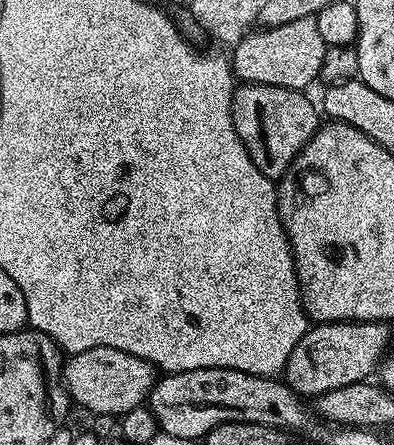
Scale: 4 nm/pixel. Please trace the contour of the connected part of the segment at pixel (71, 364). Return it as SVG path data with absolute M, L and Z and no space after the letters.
M87 348L87 352L72 355L64 363L63 381L69 397L90 415L111 413L126 414L131 408L142 405L153 390L155 367L131 352L119 352L119 348Z

